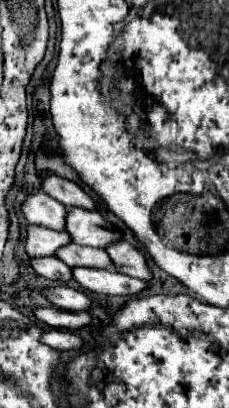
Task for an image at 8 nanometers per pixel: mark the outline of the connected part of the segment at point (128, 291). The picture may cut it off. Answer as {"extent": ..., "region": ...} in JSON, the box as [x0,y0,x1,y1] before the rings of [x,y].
{"extent":[72,269,148,295],"region":[[[72,269],[74,279],[88,291],[102,293],[102,295],[140,295],[148,283],[128,277],[124,273],[118,273],[116,269]]]}

